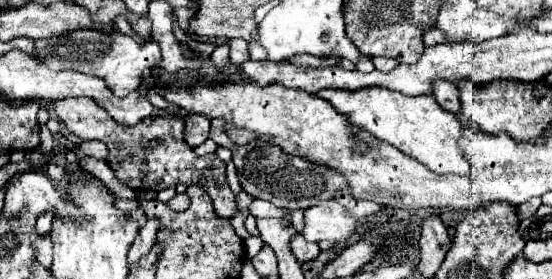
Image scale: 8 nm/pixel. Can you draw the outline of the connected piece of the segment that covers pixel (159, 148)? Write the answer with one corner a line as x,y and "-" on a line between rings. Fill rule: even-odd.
65,98
53,104
61,122
67,124
69,132
79,136
81,140
101,140
109,148
109,168
117,174
121,182
125,182
133,190
155,190
161,192
165,188
175,188
177,184
199,184
213,200
215,212
219,218
233,218
239,208
235,202
235,194
229,190
223,162
217,154
197,156
195,150
185,142
185,122
173,116
157,116
145,118
133,128
117,126
105,110
101,110
91,98

